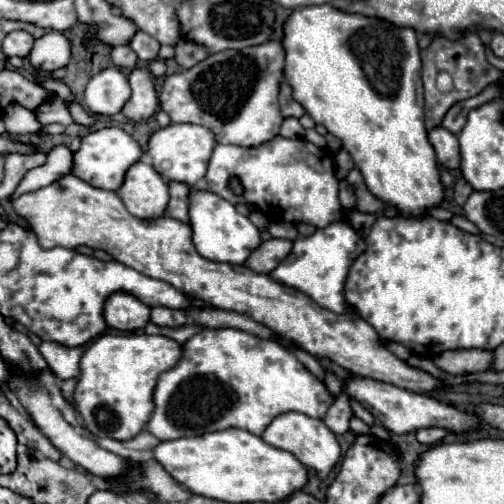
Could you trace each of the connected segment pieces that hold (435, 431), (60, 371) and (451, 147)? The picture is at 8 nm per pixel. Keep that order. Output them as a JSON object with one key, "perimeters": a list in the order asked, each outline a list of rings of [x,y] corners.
{"perimeters":[[[[424,428],[424,430],[418,430],[418,432],[416,432],[416,438],[418,438],[418,442],[422,442],[422,444],[434,446],[434,444],[438,444],[446,434],[448,434],[448,432],[446,432],[444,428]]],[[[42,342],[40,344],[40,354],[48,362],[50,370],[58,378],[76,378],[80,374],[80,358],[84,354],[82,346],[62,346],[58,342]]],[[[438,126],[428,132],[428,140],[432,148],[436,150],[436,160],[450,170],[456,170],[460,166],[460,150],[458,150],[458,138],[448,132],[446,128]]]]}

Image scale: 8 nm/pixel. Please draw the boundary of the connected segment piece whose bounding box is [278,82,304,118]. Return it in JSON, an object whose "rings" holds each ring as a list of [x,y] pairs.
{"rings":[[[280,82],[278,102],[280,102],[280,110],[282,110],[282,116],[284,116],[284,118],[288,118],[288,116],[300,118],[300,116],[304,114],[304,108],[292,98],[292,88],[290,88],[286,82]]]}

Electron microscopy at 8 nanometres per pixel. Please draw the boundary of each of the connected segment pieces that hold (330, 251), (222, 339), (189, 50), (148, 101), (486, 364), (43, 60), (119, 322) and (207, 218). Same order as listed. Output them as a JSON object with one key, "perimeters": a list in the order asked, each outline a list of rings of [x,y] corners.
{"perimeters":[[[[344,220],[332,222],[332,226],[316,230],[312,236],[294,240],[292,252],[270,272],[276,282],[284,282],[284,286],[292,286],[294,290],[304,290],[318,306],[332,310],[336,314],[356,312],[344,300],[344,282],[348,276],[348,268],[358,258],[358,244],[362,238],[358,232]]],[[[204,328],[184,344],[182,360],[158,378],[154,414],[146,426],[158,440],[200,436],[226,428],[262,434],[284,412],[324,418],[334,396],[326,384],[310,374],[298,358],[276,340],[264,340],[236,328]]],[[[180,40],[174,48],[176,48],[176,62],[182,68],[192,68],[194,64],[198,64],[208,56],[208,50],[204,50],[204,46],[196,46],[196,42],[188,40]]],[[[134,68],[128,76],[128,82],[132,88],[132,96],[122,108],[122,114],[128,120],[136,120],[136,122],[150,118],[158,110],[158,96],[156,96],[150,72],[142,68]]],[[[448,350],[434,358],[434,364],[448,374],[466,374],[488,370],[492,366],[490,350]]],[[[50,30],[34,42],[28,60],[36,70],[44,72],[54,72],[58,68],[64,68],[70,60],[70,42],[64,38],[62,32]]],[[[116,292],[110,294],[104,302],[104,320],[110,328],[120,332],[138,330],[148,324],[150,308],[132,294]]],[[[190,188],[188,194],[188,216],[190,216],[190,228],[192,228],[192,242],[200,256],[216,262],[228,262],[228,264],[244,264],[248,254],[260,246],[260,230],[242,216],[228,200],[220,198],[218,194],[212,194],[210,190]]]]}

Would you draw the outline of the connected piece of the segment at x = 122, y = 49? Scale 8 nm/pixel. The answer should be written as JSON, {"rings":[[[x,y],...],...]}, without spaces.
{"rings":[[[114,46],[110,56],[118,68],[134,68],[138,64],[138,56],[130,46]]]}

